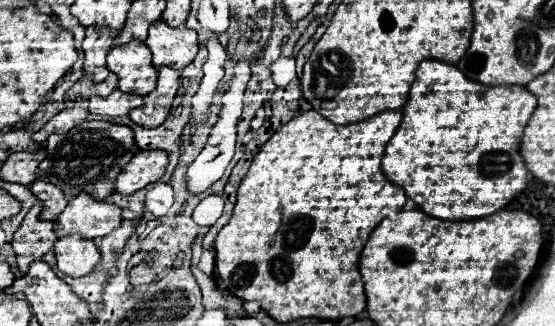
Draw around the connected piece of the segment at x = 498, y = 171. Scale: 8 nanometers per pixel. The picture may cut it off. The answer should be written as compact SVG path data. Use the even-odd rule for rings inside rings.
M422 61L410 87L408 101L402 107L402 123L386 145L382 157L382 173L404 189L404 193L426 211L426 215L446 221L470 221L488 217L504 209L528 183L528 171L520 157L520 139L536 99L526 87L484 87L472 83L460 71L444 61Z

